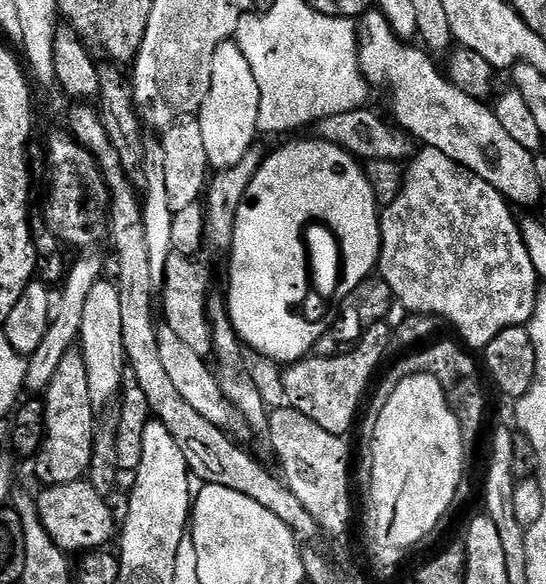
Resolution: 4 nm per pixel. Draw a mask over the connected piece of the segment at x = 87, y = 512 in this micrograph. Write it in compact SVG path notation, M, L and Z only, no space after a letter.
M79 479L66 485L45 486L41 495L35 496L38 517L61 551L65 553L87 553L109 546L108 542L118 535L118 519L108 508L109 500L98 493L91 483Z

